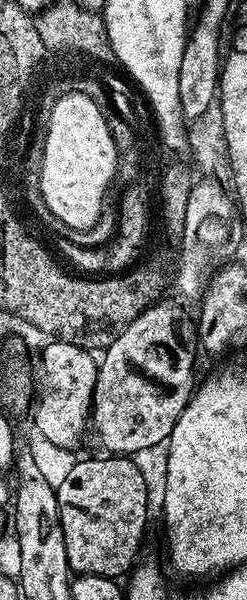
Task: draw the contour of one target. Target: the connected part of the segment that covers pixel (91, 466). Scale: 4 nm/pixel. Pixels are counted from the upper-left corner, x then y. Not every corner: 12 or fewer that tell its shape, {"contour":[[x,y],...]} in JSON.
{"contour":[[79,459],[56,489],[71,573],[129,573],[146,476]]}

